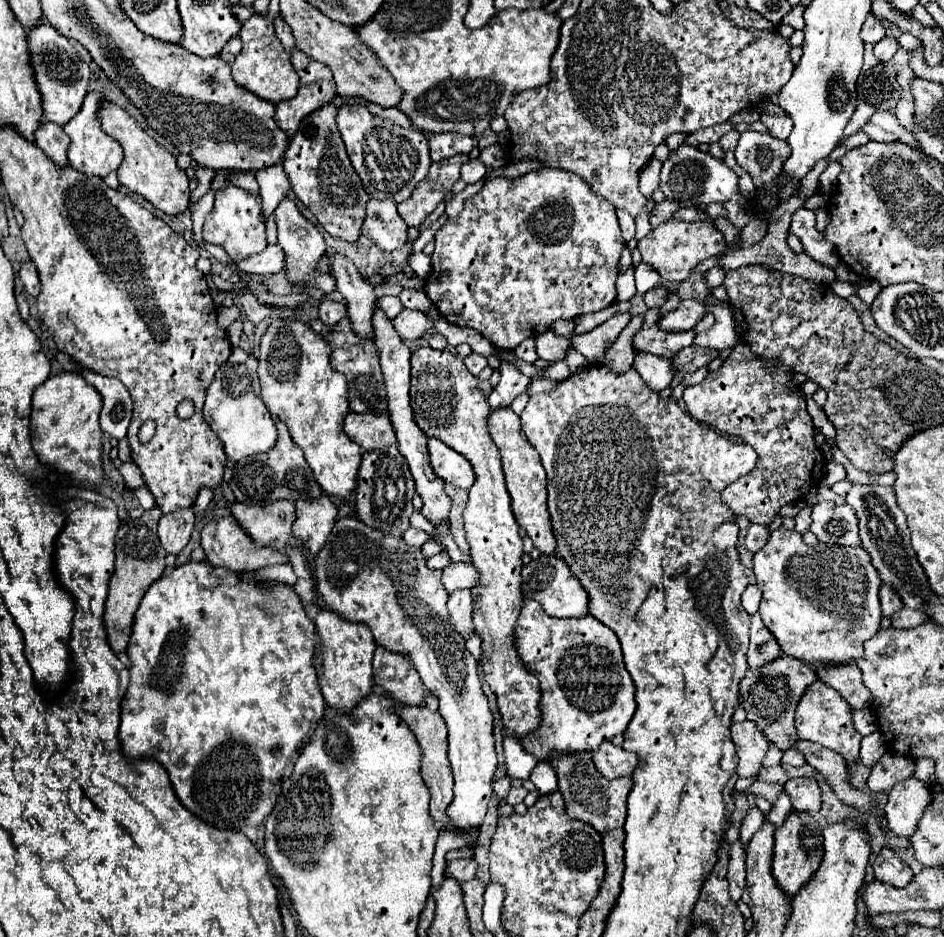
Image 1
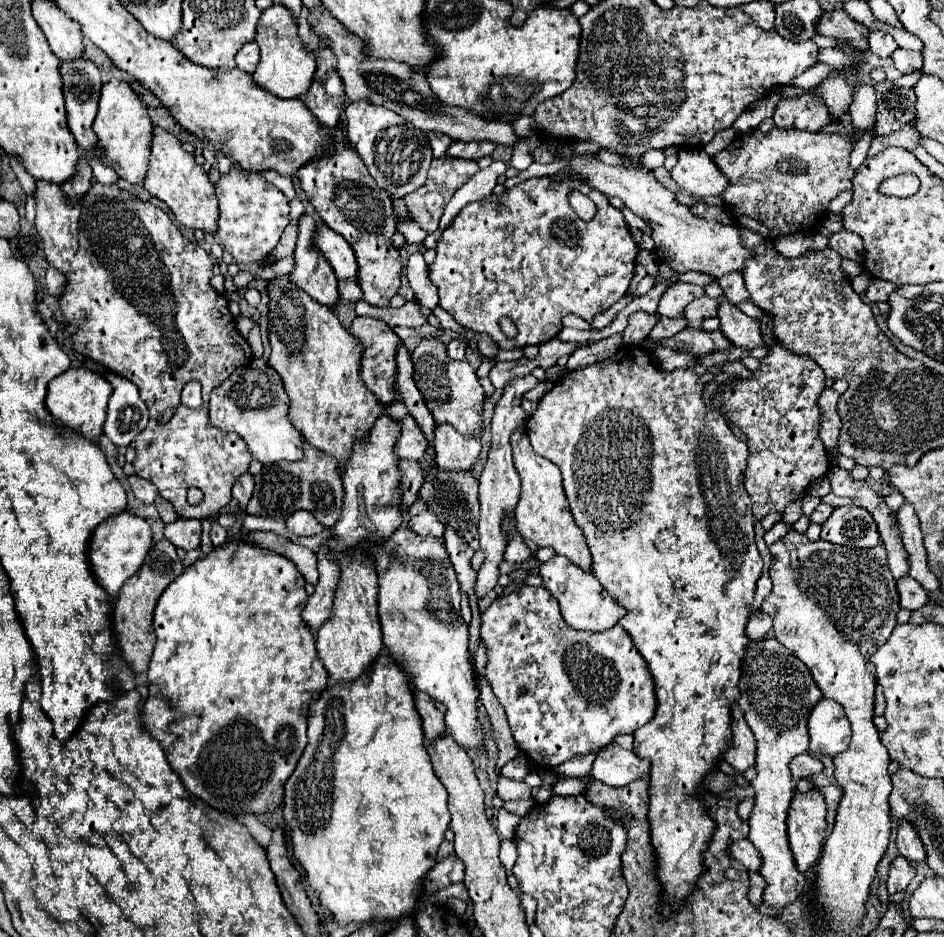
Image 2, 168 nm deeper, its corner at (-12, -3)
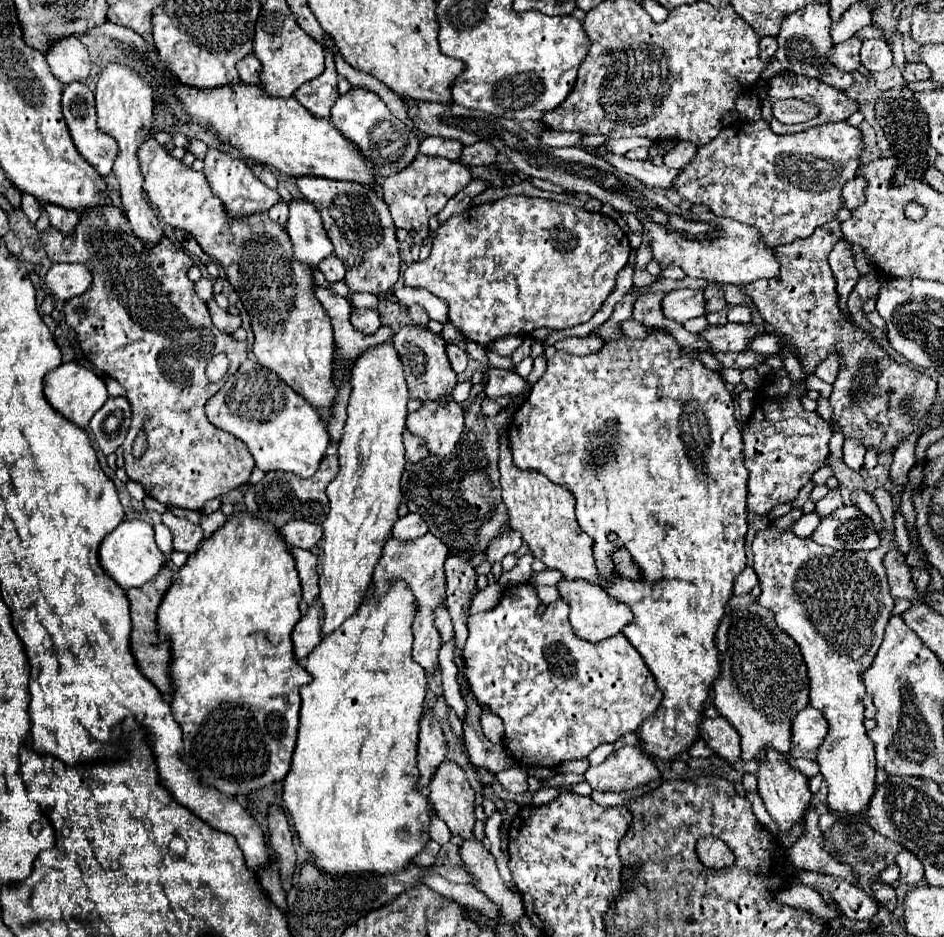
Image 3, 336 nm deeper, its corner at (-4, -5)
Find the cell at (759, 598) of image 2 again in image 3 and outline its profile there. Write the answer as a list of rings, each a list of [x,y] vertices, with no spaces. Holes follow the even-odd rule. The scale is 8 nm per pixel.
[[[747,566],[747,570],[743,570],[743,572],[735,578],[733,592],[735,592],[735,594],[747,594],[747,592],[751,592],[751,588],[753,588],[755,584],[759,584],[757,574],[753,572],[751,566]]]

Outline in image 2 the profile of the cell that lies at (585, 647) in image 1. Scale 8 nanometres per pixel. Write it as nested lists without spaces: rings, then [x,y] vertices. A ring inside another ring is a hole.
[[[525,586],[517,594],[509,594],[509,596],[495,600],[481,616],[481,638],[487,642],[487,648],[489,648],[489,662],[487,662],[485,676],[491,684],[497,700],[503,704],[505,712],[509,714],[509,726],[513,730],[513,738],[515,738],[517,746],[531,758],[531,764],[535,768],[555,768],[573,756],[591,754],[591,752],[607,746],[607,744],[611,744],[619,734],[633,734],[637,728],[647,724],[655,714],[657,700],[655,700],[653,678],[647,670],[645,660],[639,656],[637,648],[633,646],[631,636],[627,636],[627,632],[621,626],[613,626],[607,632],[579,632],[579,630],[567,628],[567,624],[563,624],[563,618],[559,616],[559,604],[555,604],[555,598],[543,586],[537,586],[537,588]]]

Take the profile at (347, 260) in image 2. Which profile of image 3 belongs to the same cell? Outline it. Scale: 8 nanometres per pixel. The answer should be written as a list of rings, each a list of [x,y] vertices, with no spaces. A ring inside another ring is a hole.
[[[293,198],[289,204],[287,234],[293,242],[295,260],[317,266],[325,256],[333,252],[327,232],[321,226],[321,216],[307,200]]]

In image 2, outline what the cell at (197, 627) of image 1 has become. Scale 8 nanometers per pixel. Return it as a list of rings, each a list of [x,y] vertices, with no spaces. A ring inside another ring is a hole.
[[[229,538],[225,546],[215,548],[209,556],[203,556],[195,564],[185,568],[185,572],[165,588],[165,592],[161,594],[161,598],[155,606],[153,630],[157,636],[157,644],[155,644],[155,650],[151,656],[149,672],[147,672],[149,696],[147,696],[145,704],[141,706],[141,724],[155,740],[159,740],[169,764],[179,774],[185,788],[193,796],[197,796],[199,800],[203,800],[205,804],[209,804],[211,808],[215,808],[223,814],[243,818],[245,814],[275,812],[283,802],[283,786],[289,780],[289,776],[293,774],[297,760],[301,758],[301,754],[307,746],[305,732],[307,732],[307,722],[309,722],[309,706],[327,688],[329,674],[323,668],[321,660],[317,658],[315,636],[301,618],[301,610],[303,610],[305,602],[307,602],[305,580],[299,574],[299,570],[295,568],[295,564],[291,564],[291,560],[281,558],[275,552],[267,552],[267,550],[249,546],[243,538]]]

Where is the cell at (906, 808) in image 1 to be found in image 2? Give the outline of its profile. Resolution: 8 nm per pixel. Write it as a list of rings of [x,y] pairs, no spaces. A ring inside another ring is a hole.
[[[901,820],[899,822],[899,832],[897,832],[897,848],[901,852],[901,856],[905,856],[907,860],[925,860],[925,848],[923,842],[919,840],[917,830],[913,828],[913,824],[909,820]]]

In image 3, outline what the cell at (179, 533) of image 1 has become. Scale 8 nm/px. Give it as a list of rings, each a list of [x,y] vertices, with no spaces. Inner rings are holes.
[[[171,512],[163,514],[163,524],[169,526],[169,530],[173,532],[173,548],[177,552],[193,554],[203,540],[203,530],[199,524],[191,524],[185,518],[177,518]]]

